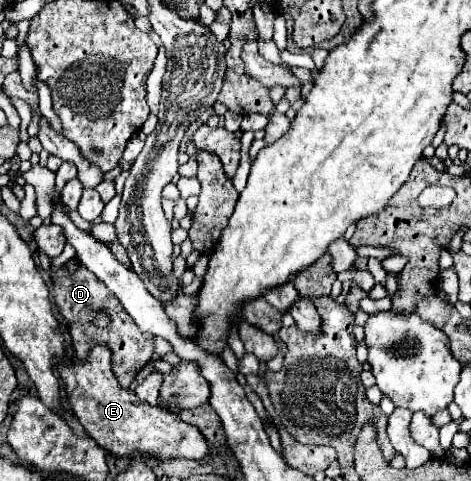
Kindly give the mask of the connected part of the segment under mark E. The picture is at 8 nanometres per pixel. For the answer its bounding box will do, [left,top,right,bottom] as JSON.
[58,346,212,462]

